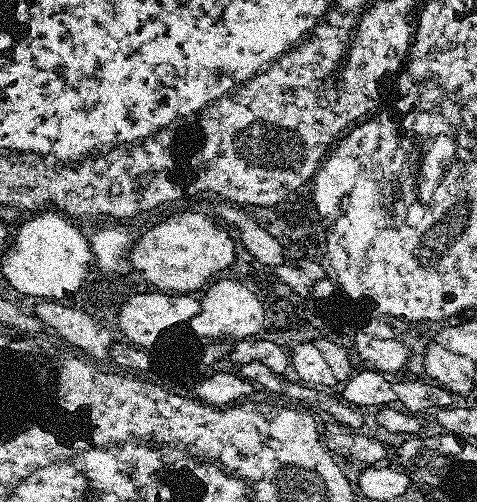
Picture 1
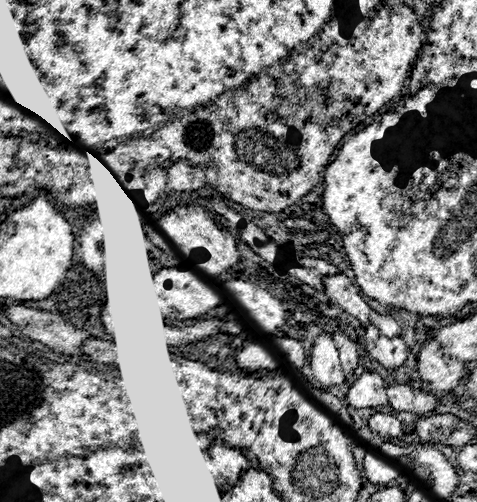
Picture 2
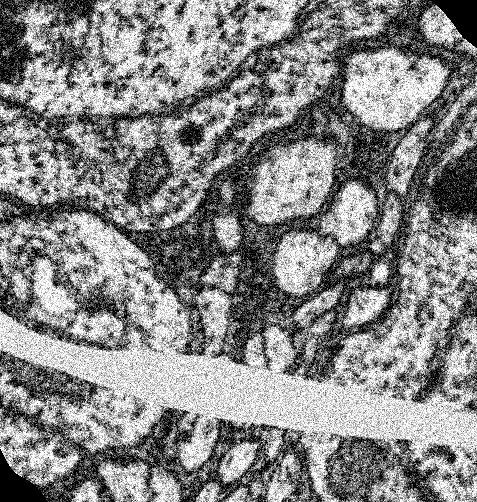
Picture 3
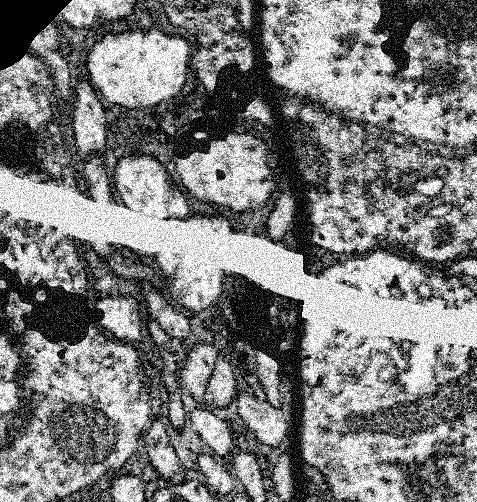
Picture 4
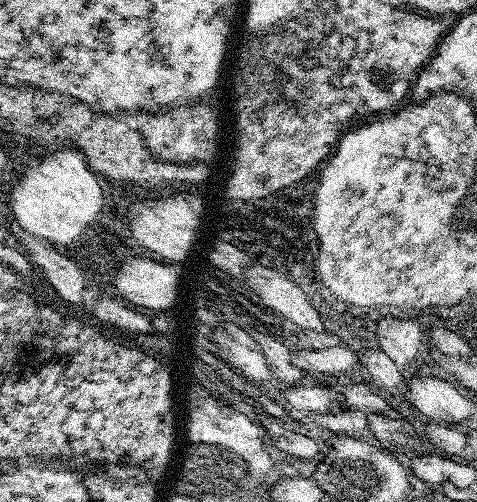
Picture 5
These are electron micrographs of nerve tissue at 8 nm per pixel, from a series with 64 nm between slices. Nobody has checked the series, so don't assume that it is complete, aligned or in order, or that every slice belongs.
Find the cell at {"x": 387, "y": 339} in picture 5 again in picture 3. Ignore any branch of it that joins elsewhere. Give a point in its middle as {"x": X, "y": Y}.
{"x": 124, "y": 487}

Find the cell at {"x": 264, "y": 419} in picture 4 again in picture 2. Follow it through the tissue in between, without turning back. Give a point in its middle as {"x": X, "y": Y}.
{"x": 392, "y": 354}

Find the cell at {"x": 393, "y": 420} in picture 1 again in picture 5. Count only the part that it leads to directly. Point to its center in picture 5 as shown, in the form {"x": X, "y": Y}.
{"x": 351, "y": 421}

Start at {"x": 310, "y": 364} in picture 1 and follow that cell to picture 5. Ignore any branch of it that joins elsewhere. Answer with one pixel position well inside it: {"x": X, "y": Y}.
{"x": 242, "y": 351}

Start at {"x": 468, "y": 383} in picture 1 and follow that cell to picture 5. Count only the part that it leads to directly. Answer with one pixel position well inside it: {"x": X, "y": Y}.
{"x": 376, "y": 362}

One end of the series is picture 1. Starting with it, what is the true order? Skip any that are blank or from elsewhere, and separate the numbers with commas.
1, 2, 3, 4, 5

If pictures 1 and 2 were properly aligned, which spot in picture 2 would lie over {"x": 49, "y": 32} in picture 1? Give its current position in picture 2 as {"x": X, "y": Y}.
{"x": 47, "y": 44}

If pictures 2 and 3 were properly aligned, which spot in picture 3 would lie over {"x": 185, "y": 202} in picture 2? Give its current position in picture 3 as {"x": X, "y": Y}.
{"x": 256, "y": 164}

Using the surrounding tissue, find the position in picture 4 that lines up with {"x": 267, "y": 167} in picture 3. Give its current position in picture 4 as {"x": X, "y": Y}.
{"x": 256, "y": 161}

